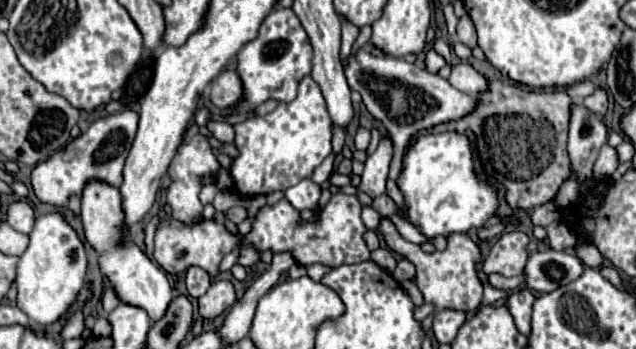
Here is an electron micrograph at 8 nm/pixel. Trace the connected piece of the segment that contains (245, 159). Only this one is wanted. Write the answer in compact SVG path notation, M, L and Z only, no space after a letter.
M310 76L300 80L298 94L292 102L280 102L278 108L266 116L248 116L244 122L234 124L234 132L238 156L232 158L228 174L232 178L232 190L248 198L286 190L310 178L314 168L332 152L332 120L322 92Z

